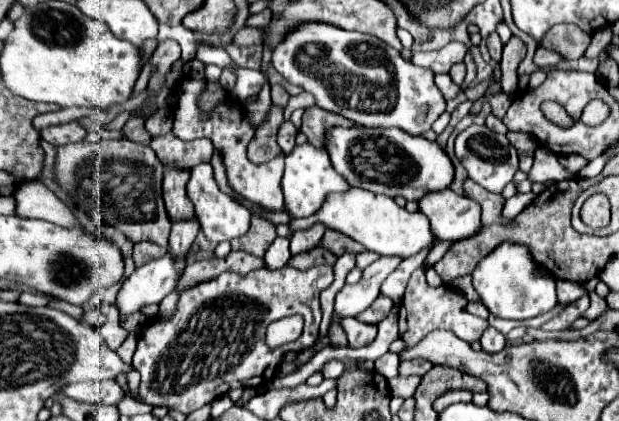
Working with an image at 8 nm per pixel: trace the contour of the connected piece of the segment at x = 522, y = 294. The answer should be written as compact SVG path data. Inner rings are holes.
M501 243L485 259L481 259L475 271L471 273L473 287L491 315L513 321L531 319L557 307L555 281L537 277L535 267L537 263L535 259L531 259L531 251L527 251L523 243Z

